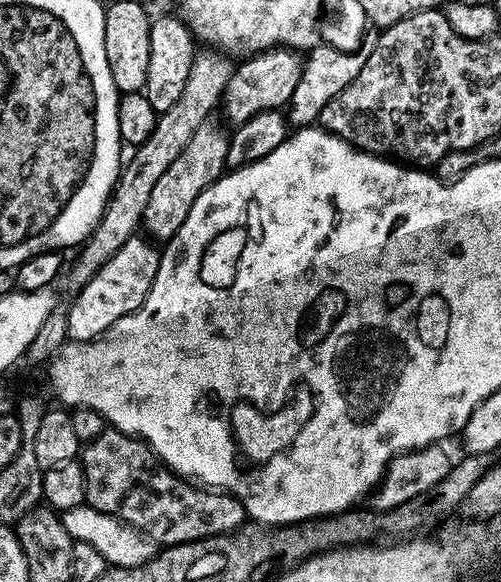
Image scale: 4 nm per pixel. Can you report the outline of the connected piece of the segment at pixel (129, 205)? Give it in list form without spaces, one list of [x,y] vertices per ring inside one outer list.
[[[203,50],[196,55],[193,62],[193,70],[189,70],[189,78],[185,81],[185,91],[181,98],[177,98],[177,103],[170,108],[159,113],[159,121],[153,126],[153,134],[149,134],[146,142],[138,145],[135,152],[122,165],[119,180],[115,183],[115,188],[111,191],[111,198],[107,201],[107,209],[99,220],[91,235],[85,241],[83,253],[75,260],[75,265],[71,268],[71,280],[75,286],[82,286],[125,246],[125,242],[131,236],[136,235],[143,222],[145,205],[149,202],[153,186],[157,183],[157,178],[169,170],[169,166],[177,159],[177,154],[189,146],[189,138],[197,134],[197,129],[201,127],[201,122],[205,122],[212,115],[211,112],[220,107],[223,91],[229,82],[233,71],[233,64],[224,53],[218,50]]]

